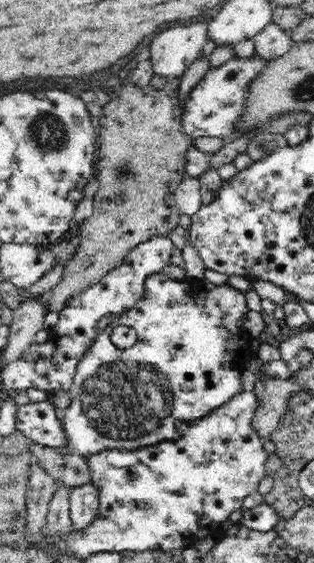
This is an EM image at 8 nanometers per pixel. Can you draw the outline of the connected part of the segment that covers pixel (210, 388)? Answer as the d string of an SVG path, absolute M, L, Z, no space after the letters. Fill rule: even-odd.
M162 271L150 275L149 279L145 282L145 285L147 288L147 295L130 308L116 312L119 313L120 316L112 323L108 324L104 332L98 334L94 340L90 342L90 346L88 346L86 352L83 352L82 354L82 360L78 360L76 372L74 373L68 390L71 404L64 411L64 416L62 418L63 425L67 437L69 438L70 447L88 457L100 454L104 451L113 451L114 449L134 450L144 447L153 447L155 444L174 439L174 436L176 436L176 434L179 435L186 425L200 422L205 416L213 413L217 408L226 404L233 396L242 392L243 388L240 374L247 367L251 367L252 365L252 340L254 340L256 336L252 336L250 331L246 329L245 318L246 315L249 314L250 307L248 306L245 293L241 290L234 288L233 285L230 285L227 282L224 282L224 284L214 284L204 278L173 280ZM120 325L133 328L138 335L136 343L130 348L118 349L114 346L112 341L110 341L113 329Z

